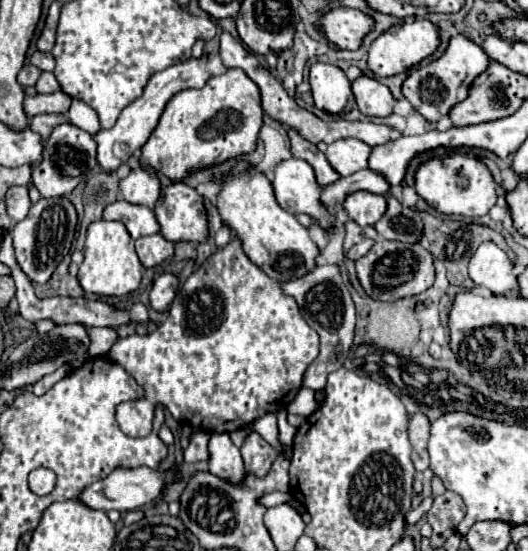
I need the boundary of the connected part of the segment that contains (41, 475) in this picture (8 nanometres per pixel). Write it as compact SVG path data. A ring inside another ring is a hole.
M39 467L29 473L29 489L37 495L49 495L55 487L55 473L51 469Z

